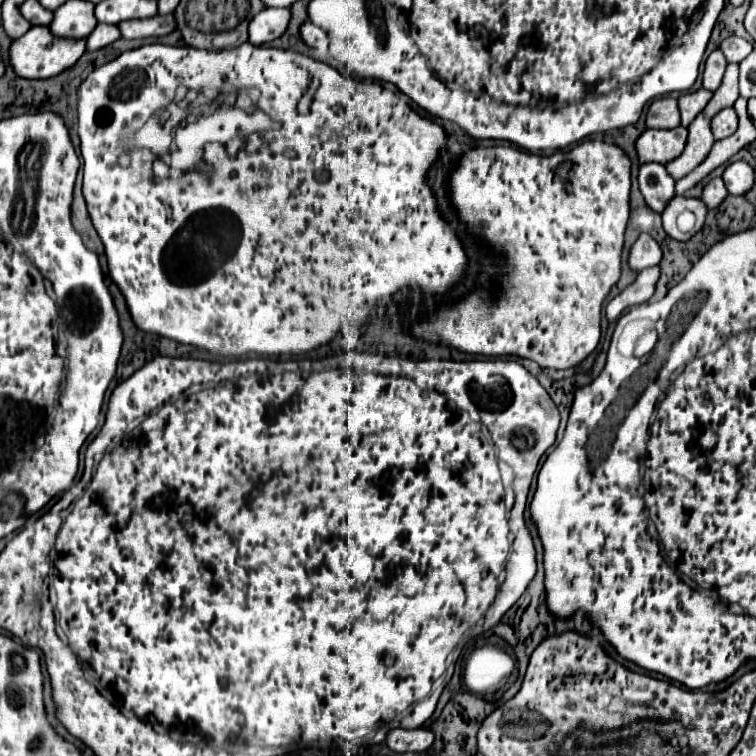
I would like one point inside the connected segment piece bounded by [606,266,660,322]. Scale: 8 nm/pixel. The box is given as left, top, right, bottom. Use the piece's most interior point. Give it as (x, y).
(640, 290)

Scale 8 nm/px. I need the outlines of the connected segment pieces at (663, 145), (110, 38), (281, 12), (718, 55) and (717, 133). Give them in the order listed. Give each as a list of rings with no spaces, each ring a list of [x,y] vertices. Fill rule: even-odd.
[[[684,126],[672,130],[644,130],[636,140],[636,152],[640,164],[658,162],[666,164],[682,154],[686,146],[688,130]]]
[[[98,24],[90,36],[86,38],[86,50],[88,52],[94,52],[94,50],[100,50],[112,42],[116,42],[120,38],[120,30],[118,26],[112,26],[112,24]]]
[[[264,8],[248,24],[250,44],[266,44],[282,36],[290,20],[290,8]]]
[[[716,48],[708,58],[706,58],[706,64],[704,64],[704,76],[702,76],[702,86],[706,90],[716,90],[722,82],[722,76],[724,76],[724,70],[726,70],[726,58],[724,54]]]
[[[722,108],[712,120],[712,134],[716,140],[730,136],[738,128],[738,116],[734,108]]]

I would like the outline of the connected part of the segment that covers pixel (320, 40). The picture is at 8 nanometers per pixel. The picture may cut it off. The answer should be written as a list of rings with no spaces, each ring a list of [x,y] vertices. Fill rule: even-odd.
[[[304,22],[300,26],[300,36],[310,48],[326,48],[326,44],[328,44],[326,32],[322,28],[318,28],[316,24],[312,24],[312,22]]]

